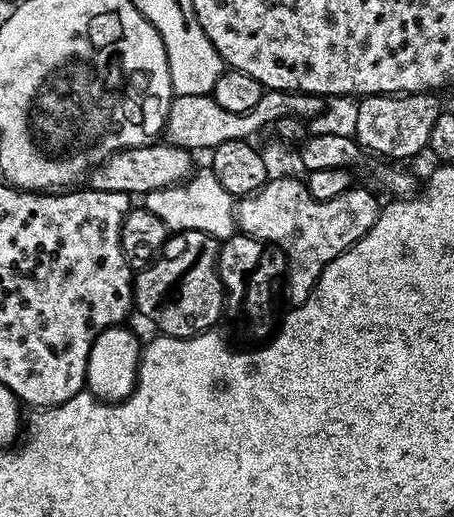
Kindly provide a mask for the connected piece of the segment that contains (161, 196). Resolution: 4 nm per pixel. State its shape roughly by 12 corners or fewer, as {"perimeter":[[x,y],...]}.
{"perimeter":[[207,166],[146,193],[168,231],[236,233],[234,197]]}

